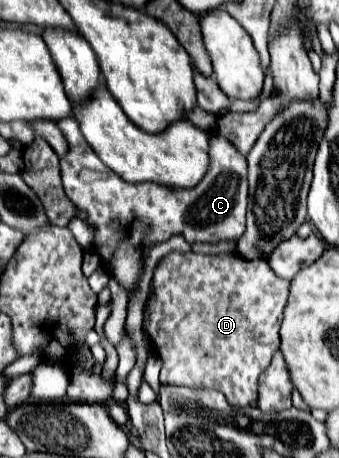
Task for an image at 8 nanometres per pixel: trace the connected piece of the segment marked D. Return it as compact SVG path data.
M180 254L164 256L154 268L150 296L144 304L144 332L152 344L152 354L162 360L160 384L214 388L226 396L230 406L254 406L258 400L258 376L268 368L272 354L280 346L280 322L288 304L288 282L280 280L266 260L246 260L238 254Z

